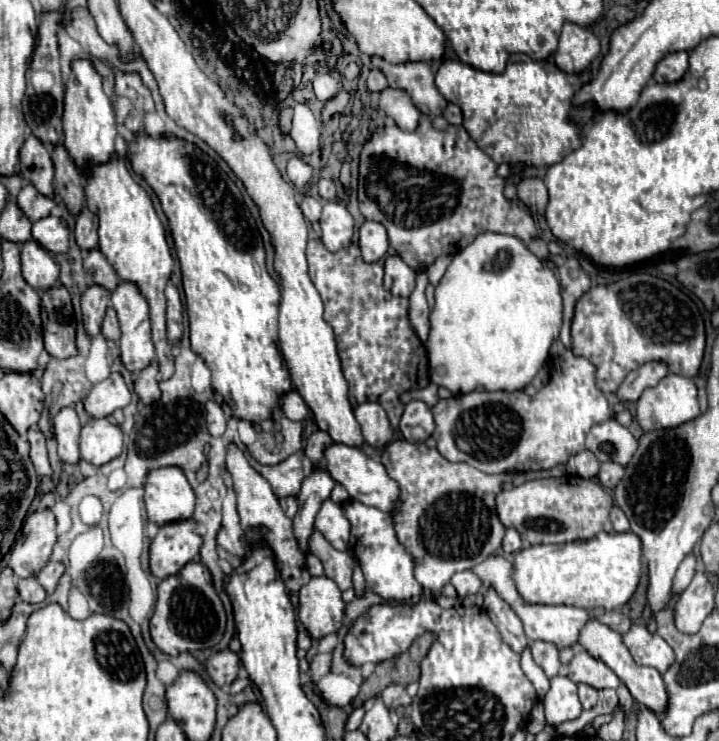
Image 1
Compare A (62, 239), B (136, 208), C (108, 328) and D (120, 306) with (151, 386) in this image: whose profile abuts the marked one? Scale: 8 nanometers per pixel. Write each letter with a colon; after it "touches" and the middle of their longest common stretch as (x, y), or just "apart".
A: apart
B: touches (158, 370)
C: apart
D: touches (144, 368)

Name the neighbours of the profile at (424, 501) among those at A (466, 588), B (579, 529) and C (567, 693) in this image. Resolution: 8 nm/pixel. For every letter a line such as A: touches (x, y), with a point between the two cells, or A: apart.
A: touches (459, 571)
B: touches (496, 509)
C: apart

